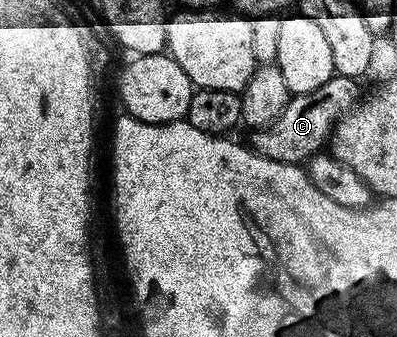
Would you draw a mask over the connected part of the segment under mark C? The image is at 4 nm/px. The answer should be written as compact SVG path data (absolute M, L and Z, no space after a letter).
M335 75L328 83L324 83L324 87L316 87L316 91L293 94L284 111L280 111L274 122L249 134L251 136L249 144L254 152L264 159L272 159L285 165L301 166L313 155L323 152L331 133L334 132L334 124L359 100L358 85L359 82L353 77Z

